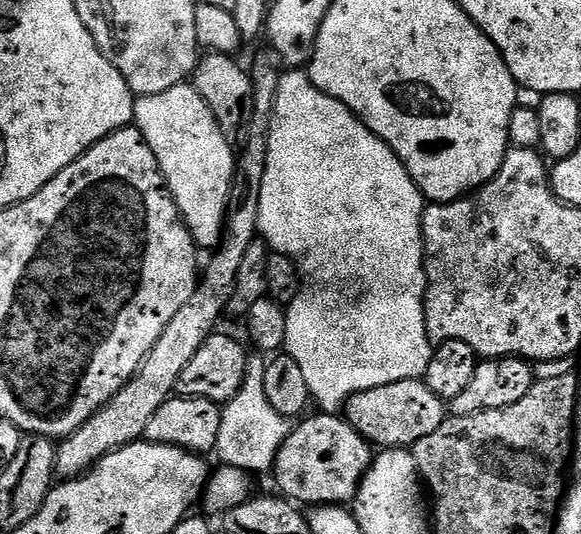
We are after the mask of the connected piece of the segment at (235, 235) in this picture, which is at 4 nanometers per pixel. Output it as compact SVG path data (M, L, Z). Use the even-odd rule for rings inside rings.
M262 62L255 70L249 71L254 97L252 124L246 144L241 147L234 163L230 203L226 209L226 229L222 231L222 240L213 251L214 259L207 266L205 263L192 300L188 300L188 304L184 304L184 308L180 308L176 316L172 316L172 324L164 328L164 336L160 336L152 352L142 361L142 367L136 371L134 379L116 396L112 396L112 400L94 413L81 428L57 443L54 473L59 479L79 478L112 451L139 441L145 435L152 416L160 412L160 408L169 398L175 397L180 372L184 372L188 360L192 360L192 356L200 352L204 340L208 340L208 336L219 329L218 321L221 320L222 313L227 313L232 296L236 292L240 264L244 264L244 255L248 253L248 248L256 244L259 237L260 184L264 184L264 168L268 164L270 121L274 115L280 77L279 67L271 62Z

